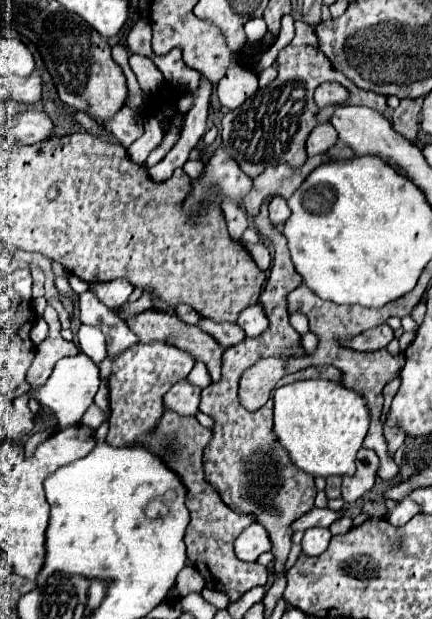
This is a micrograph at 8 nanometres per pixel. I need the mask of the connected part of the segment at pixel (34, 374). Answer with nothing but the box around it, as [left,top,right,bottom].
[26,305,78,389]

